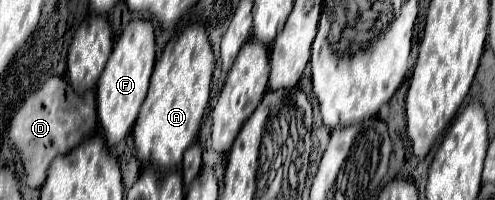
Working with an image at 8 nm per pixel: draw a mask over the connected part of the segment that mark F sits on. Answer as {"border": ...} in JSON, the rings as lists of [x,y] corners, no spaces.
{"border":[[[133,19],[123,29],[119,41],[115,43],[113,53],[111,53],[111,57],[101,73],[99,85],[97,85],[97,117],[99,117],[99,109],[101,109],[99,123],[103,127],[107,147],[115,147],[131,131],[131,127],[139,115],[141,103],[147,97],[153,65],[155,65],[153,25],[143,19]]]}

